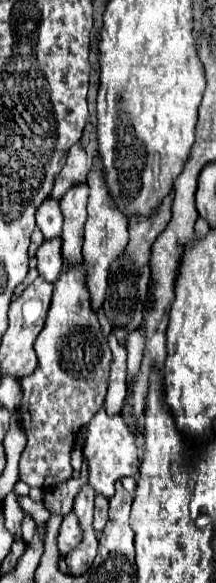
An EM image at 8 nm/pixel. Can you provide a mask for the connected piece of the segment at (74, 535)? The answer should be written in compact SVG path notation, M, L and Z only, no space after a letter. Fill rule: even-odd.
M71 511L69 515L65 515L59 531L59 551L65 555L73 547L77 547L77 543L81 543L81 525L77 523L77 515L73 515Z

